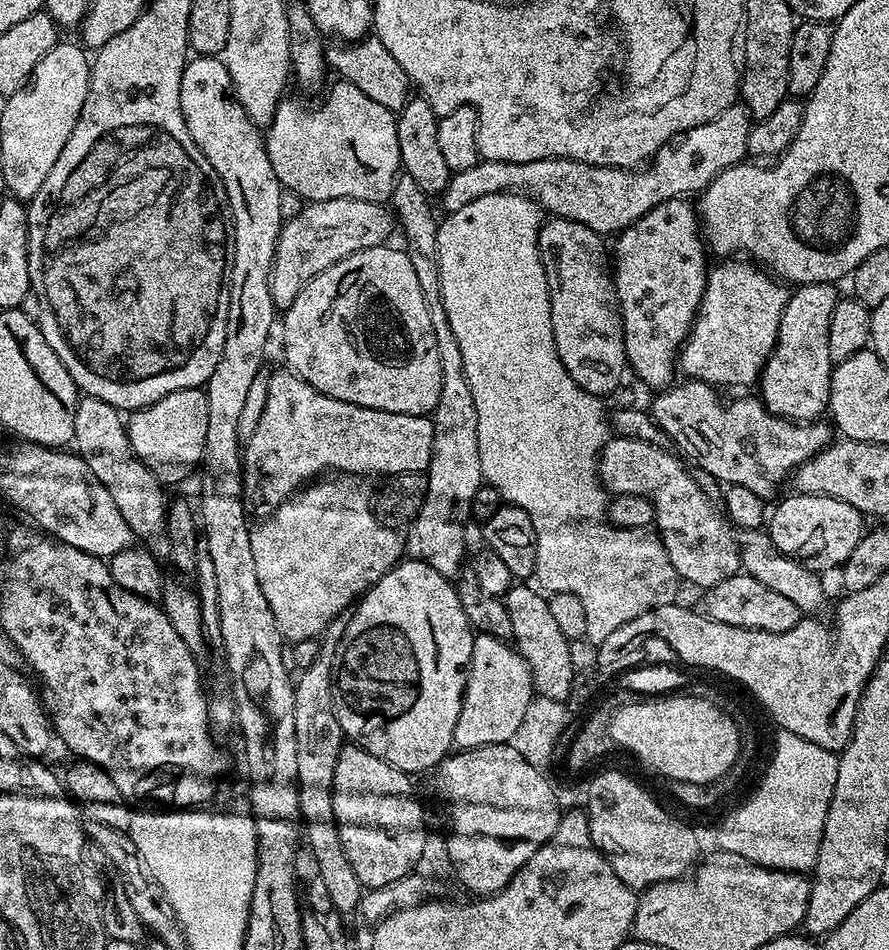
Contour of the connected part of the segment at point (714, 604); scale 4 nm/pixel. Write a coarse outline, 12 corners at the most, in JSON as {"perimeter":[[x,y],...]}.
{"perimeter":[[737,574],[707,589],[703,615],[782,634],[802,618],[790,598]]}

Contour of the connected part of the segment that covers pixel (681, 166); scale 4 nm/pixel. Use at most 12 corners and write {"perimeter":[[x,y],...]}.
{"perimeter":[[735,104],[643,168],[481,159],[454,172],[445,213],[518,192],[545,213],[619,234],[705,190],[747,155]]}

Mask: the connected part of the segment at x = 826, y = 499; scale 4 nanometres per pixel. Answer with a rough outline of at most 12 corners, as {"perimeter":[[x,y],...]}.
{"perimeter":[[791,494],[766,520],[784,556],[839,569],[866,531],[850,502]]}

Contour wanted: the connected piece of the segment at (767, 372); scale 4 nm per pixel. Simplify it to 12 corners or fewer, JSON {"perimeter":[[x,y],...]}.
{"perimeter":[[835,283],[799,285],[760,371],[787,420],[828,412]]}

